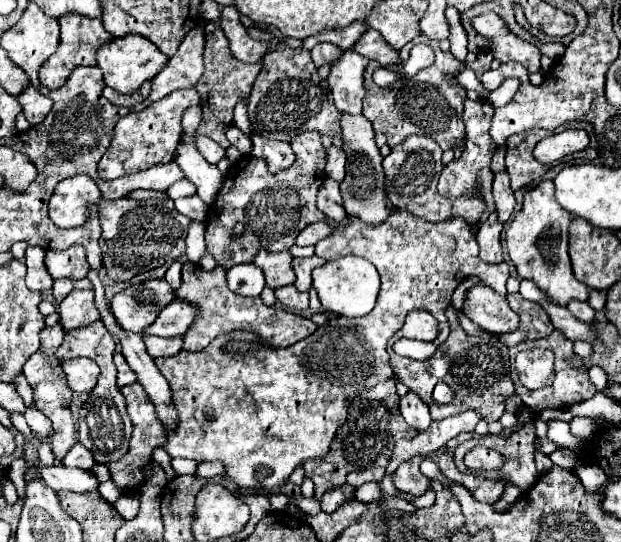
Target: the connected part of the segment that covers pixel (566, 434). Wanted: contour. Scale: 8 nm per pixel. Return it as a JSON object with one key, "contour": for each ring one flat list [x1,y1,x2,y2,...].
{"contour":[[554,418,554,420,548,420,546,424,548,424,547,438,554,442,554,444,566,448,572,446,576,452,584,448,586,440,576,440,576,438,570,434,570,428,566,426,566,422]]}

